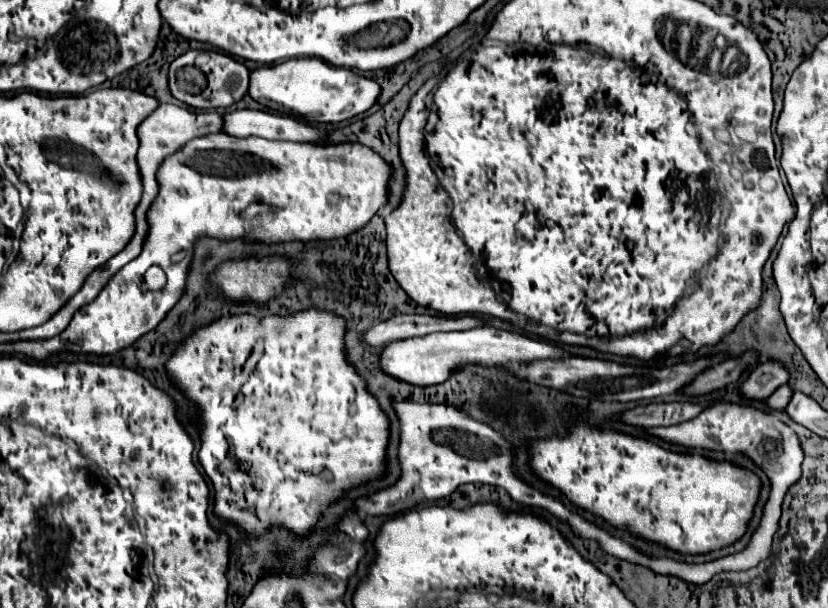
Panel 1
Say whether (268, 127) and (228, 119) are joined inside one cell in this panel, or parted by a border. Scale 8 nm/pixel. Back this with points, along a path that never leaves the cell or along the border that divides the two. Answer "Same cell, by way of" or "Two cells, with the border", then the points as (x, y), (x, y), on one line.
Same cell, by way of (266, 124)

